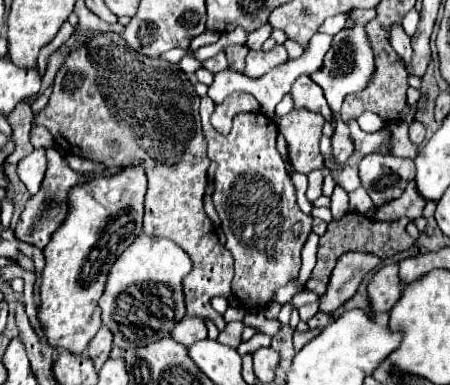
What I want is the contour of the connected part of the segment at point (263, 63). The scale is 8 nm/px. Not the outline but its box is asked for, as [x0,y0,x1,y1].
[242,45,286,77]

